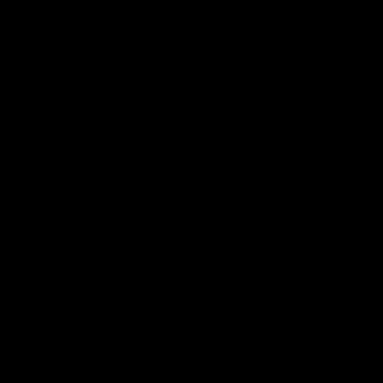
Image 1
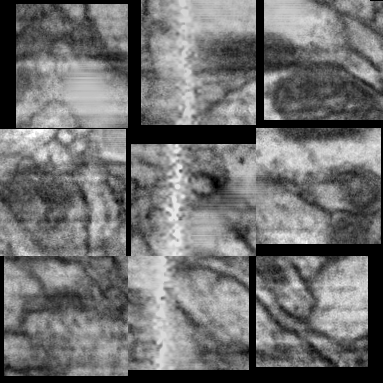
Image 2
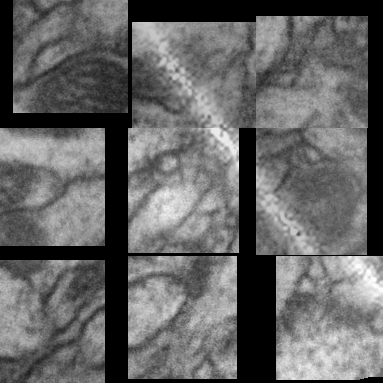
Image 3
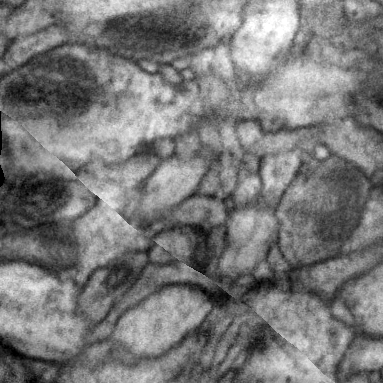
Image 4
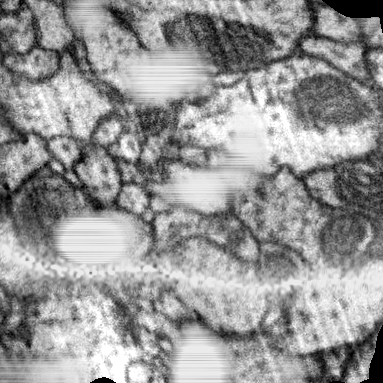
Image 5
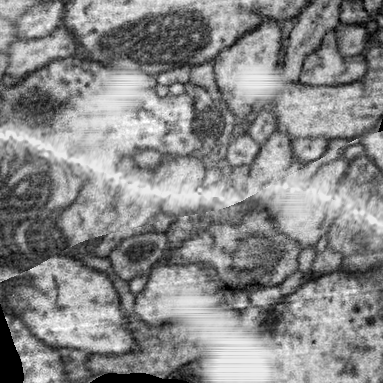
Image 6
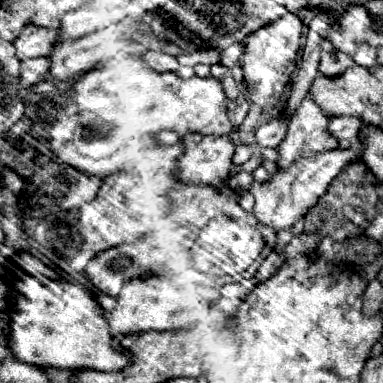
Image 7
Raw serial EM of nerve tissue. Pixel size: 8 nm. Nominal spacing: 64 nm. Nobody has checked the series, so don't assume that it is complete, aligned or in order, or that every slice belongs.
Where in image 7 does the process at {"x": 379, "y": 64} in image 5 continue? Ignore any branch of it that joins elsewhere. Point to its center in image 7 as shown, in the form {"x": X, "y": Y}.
{"x": 31, "y": 70}

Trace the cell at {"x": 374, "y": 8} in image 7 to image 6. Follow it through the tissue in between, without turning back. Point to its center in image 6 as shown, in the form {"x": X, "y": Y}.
{"x": 352, "y": 12}

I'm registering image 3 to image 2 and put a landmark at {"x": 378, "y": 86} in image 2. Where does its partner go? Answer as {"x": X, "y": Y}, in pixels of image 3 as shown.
{"x": 32, "y": 77}

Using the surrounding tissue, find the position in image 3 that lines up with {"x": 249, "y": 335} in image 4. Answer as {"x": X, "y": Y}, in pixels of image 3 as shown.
{"x": 224, "y": 327}

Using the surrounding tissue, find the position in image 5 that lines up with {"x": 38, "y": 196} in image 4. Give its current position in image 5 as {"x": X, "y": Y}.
{"x": 368, "y": 187}

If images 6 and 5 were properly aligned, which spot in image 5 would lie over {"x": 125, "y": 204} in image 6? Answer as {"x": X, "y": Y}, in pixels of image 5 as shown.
{"x": 258, "y": 198}

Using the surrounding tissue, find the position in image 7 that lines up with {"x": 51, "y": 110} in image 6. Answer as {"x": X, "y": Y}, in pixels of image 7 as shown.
{"x": 82, "y": 117}

